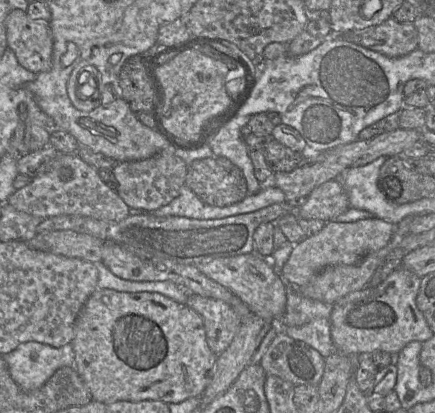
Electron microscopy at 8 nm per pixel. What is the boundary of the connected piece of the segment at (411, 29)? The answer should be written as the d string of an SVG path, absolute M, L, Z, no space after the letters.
M390 17L377 26L346 32L331 32L327 40L345 40L387 57L402 57L418 48L418 31L413 23L400 23Z

